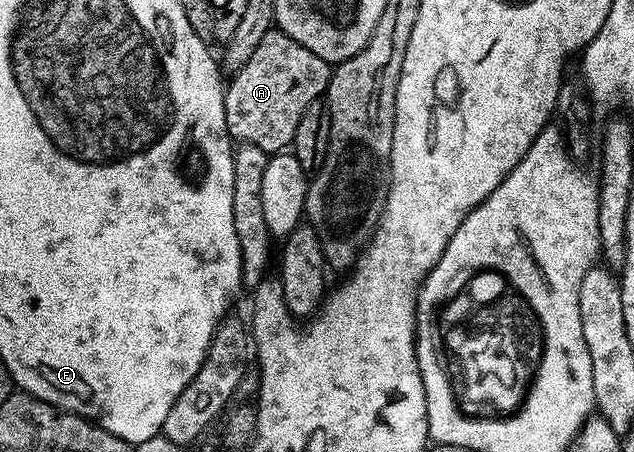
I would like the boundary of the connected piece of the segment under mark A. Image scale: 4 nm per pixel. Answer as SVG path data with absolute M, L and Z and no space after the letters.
M273 28L262 36L258 48L254 48L254 54L250 60L236 74L231 75L224 92L224 111L226 112L226 124L228 135L240 144L257 146L269 152L280 152L291 147L292 138L298 128L298 120L302 120L302 112L317 101L327 91L330 77L329 63L324 62L310 48L302 48L298 40L283 34L279 28Z

